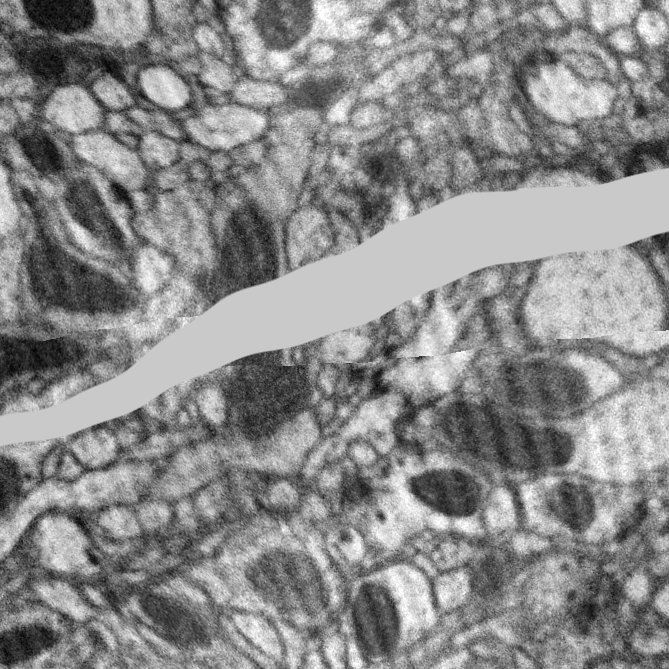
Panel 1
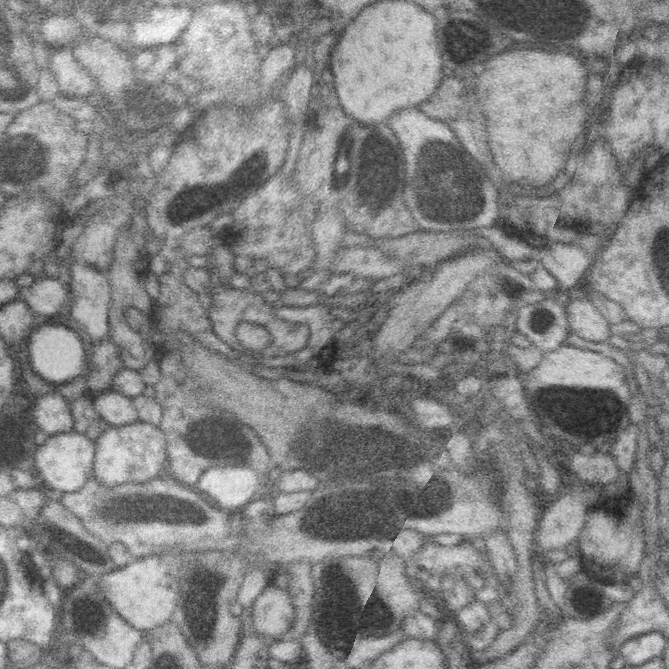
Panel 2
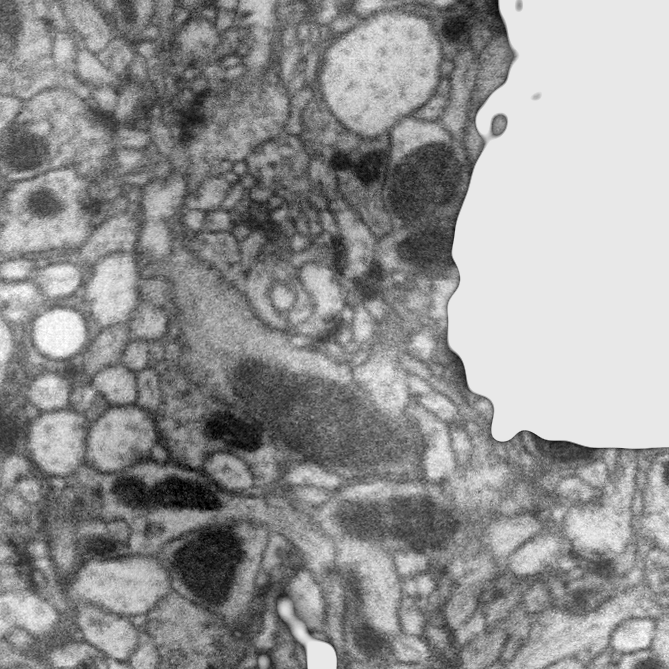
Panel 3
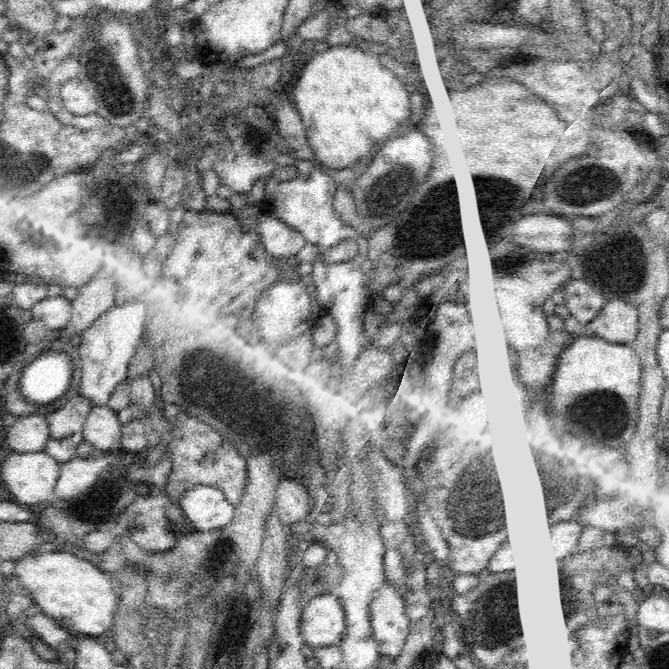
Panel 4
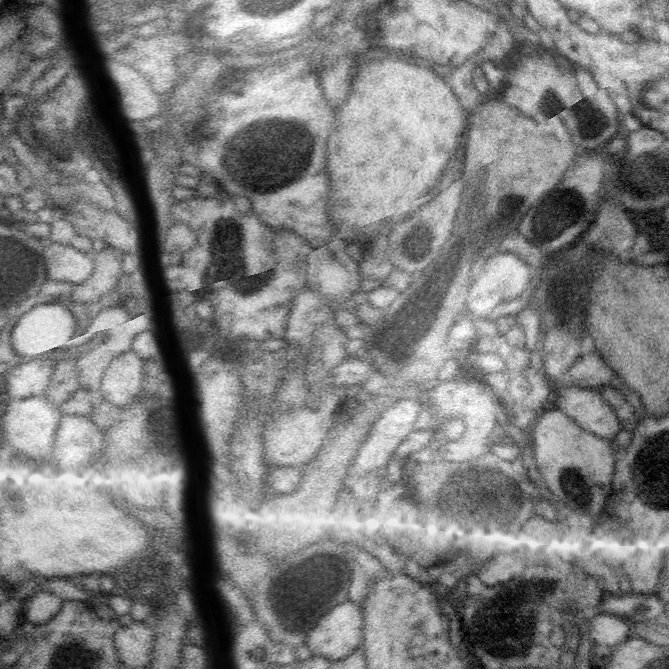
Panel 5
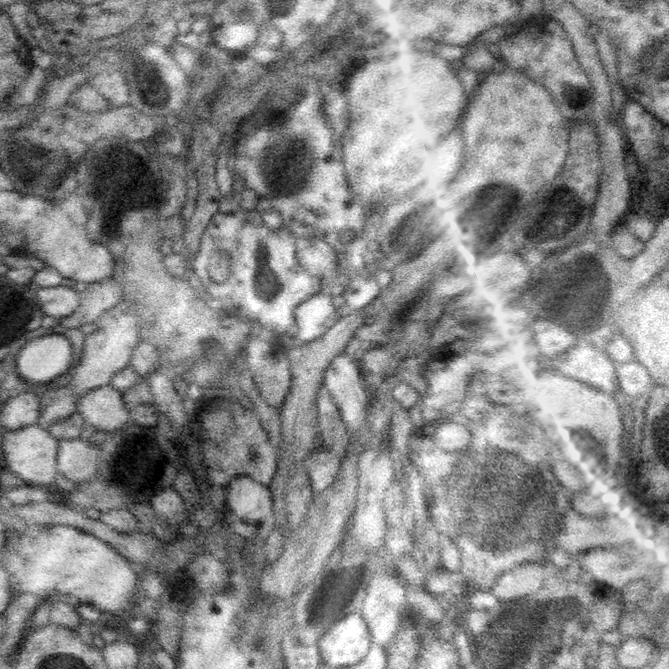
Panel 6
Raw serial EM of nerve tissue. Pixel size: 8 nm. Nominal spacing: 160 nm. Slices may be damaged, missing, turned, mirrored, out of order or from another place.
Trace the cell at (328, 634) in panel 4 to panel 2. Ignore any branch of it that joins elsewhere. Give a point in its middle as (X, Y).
(272, 612)

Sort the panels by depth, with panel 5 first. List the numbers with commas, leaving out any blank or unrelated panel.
5, 6, 4, 1, 3, 2

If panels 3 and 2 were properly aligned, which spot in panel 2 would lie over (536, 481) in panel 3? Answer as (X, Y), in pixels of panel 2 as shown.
(548, 463)

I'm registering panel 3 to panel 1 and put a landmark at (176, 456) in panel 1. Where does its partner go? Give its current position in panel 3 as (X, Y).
(353, 542)

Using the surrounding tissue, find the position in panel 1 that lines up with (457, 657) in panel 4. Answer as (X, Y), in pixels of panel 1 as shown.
(116, 589)

